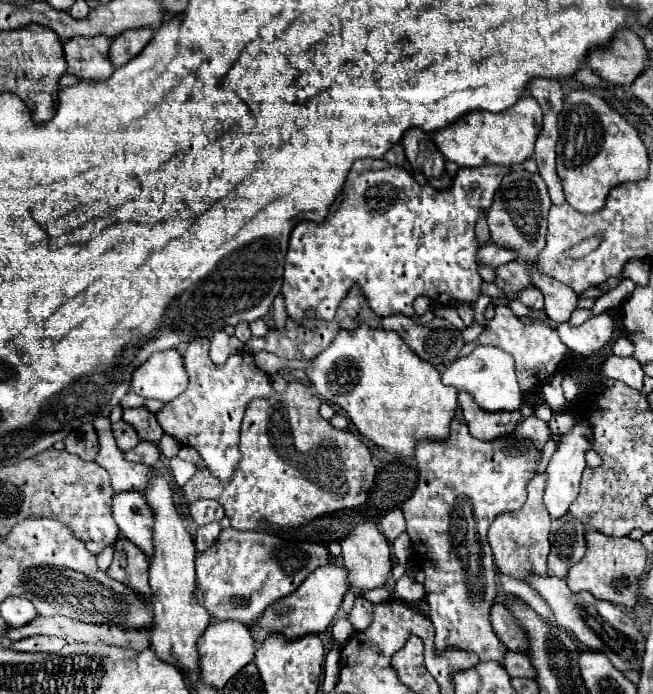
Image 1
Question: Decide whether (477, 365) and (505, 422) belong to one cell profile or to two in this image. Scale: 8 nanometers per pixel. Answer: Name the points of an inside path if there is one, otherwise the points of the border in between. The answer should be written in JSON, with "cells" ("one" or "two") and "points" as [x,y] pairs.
{"cells":"two","points":[[458,391],[469,393],[470,397],[479,405],[479,408],[486,410],[486,413],[519,410]]}

